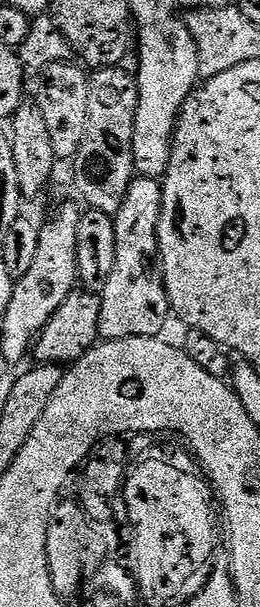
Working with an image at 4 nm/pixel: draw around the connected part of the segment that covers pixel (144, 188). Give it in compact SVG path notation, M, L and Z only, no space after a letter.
M138 176L129 188L129 195L125 198L121 208L115 214L113 226L115 227L115 235L117 236L117 258L115 259L115 267L111 271L109 280L104 282L103 288L100 290L99 296L101 299L101 314L99 315L99 334L104 340L114 341L115 339L131 339L132 337L161 337L164 334L165 324L171 318L171 306L169 303L169 296L165 290L165 283L159 268L159 246L157 244L157 225L161 222L161 190L163 188L162 182L156 177L142 177Z

